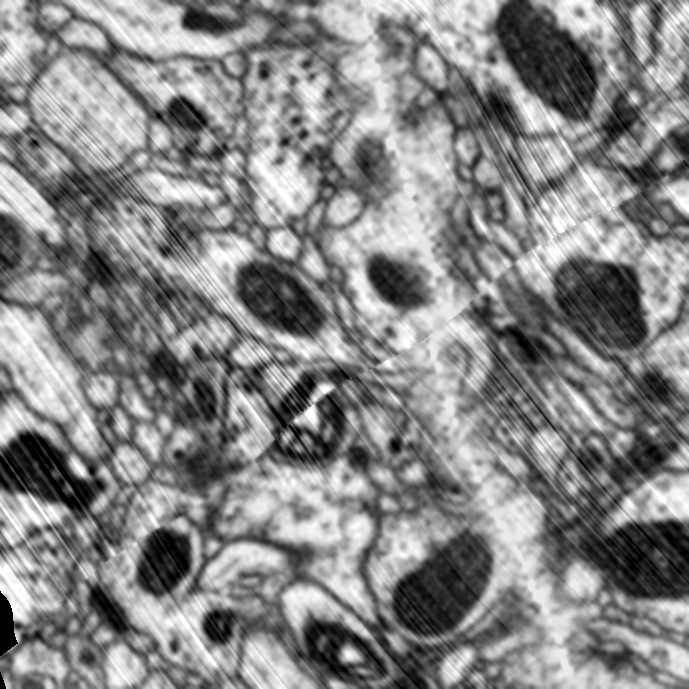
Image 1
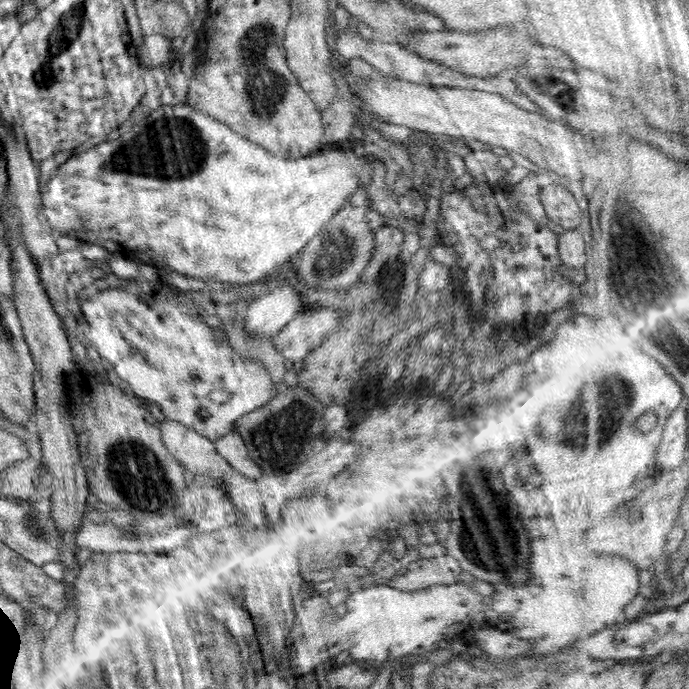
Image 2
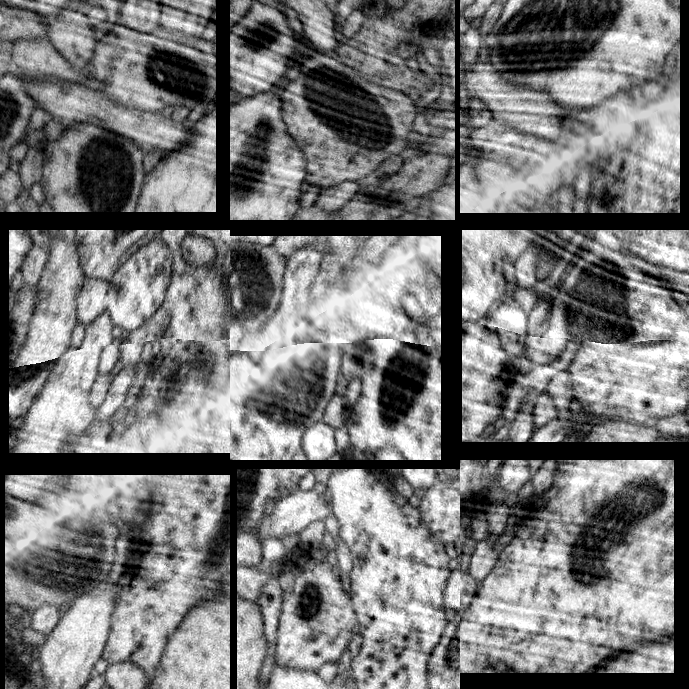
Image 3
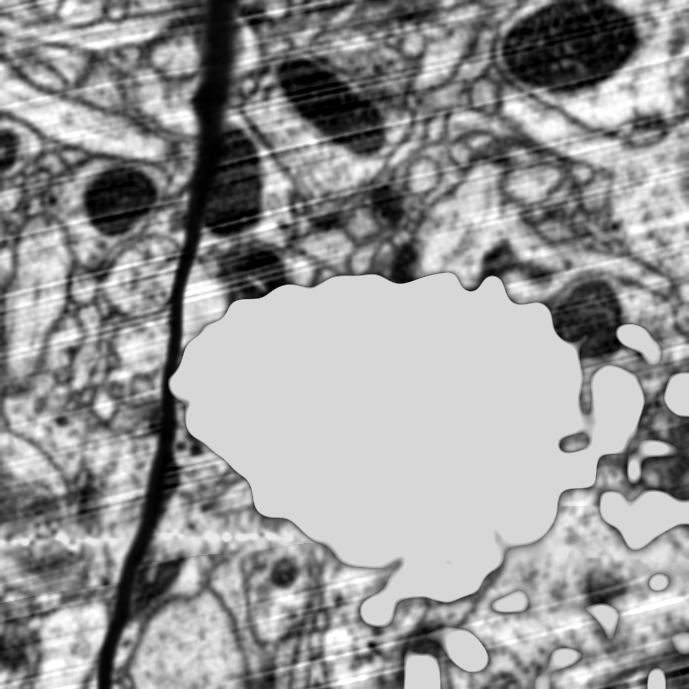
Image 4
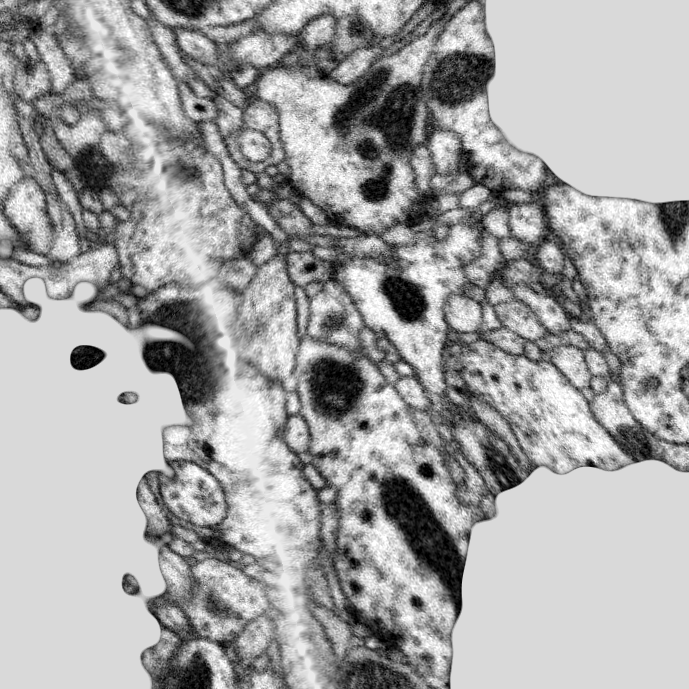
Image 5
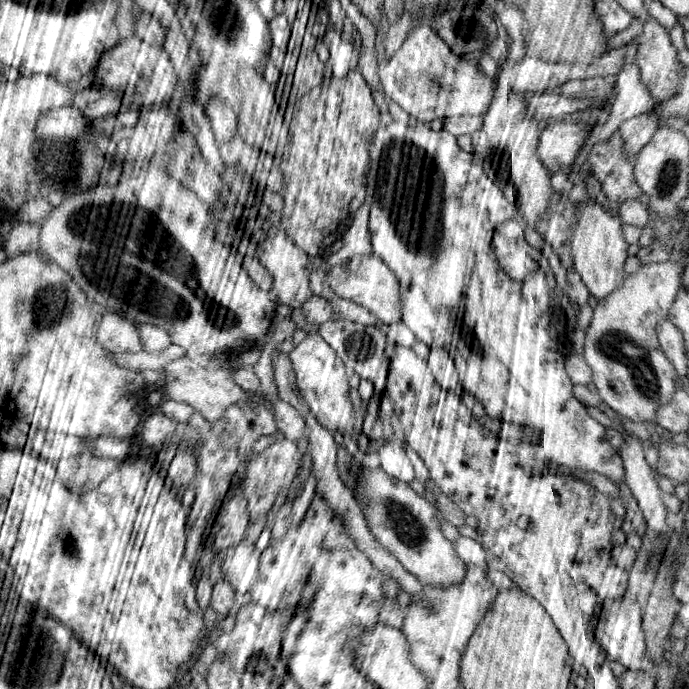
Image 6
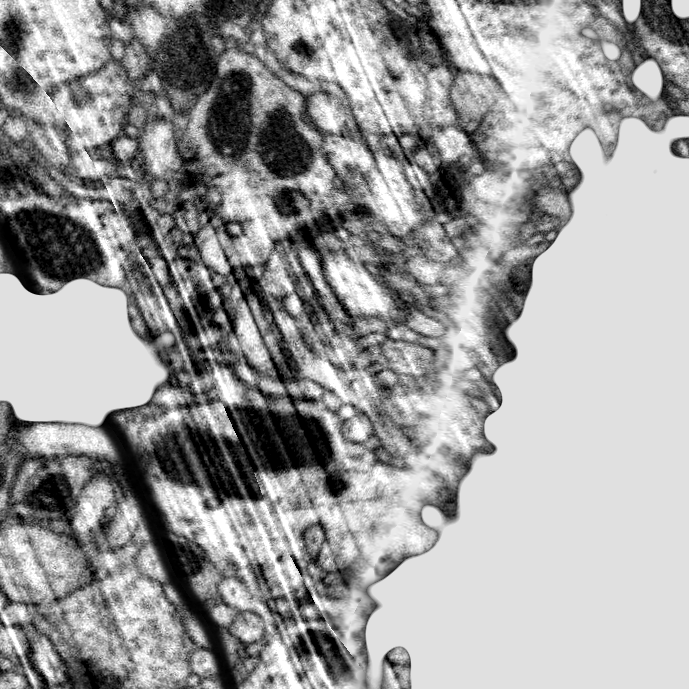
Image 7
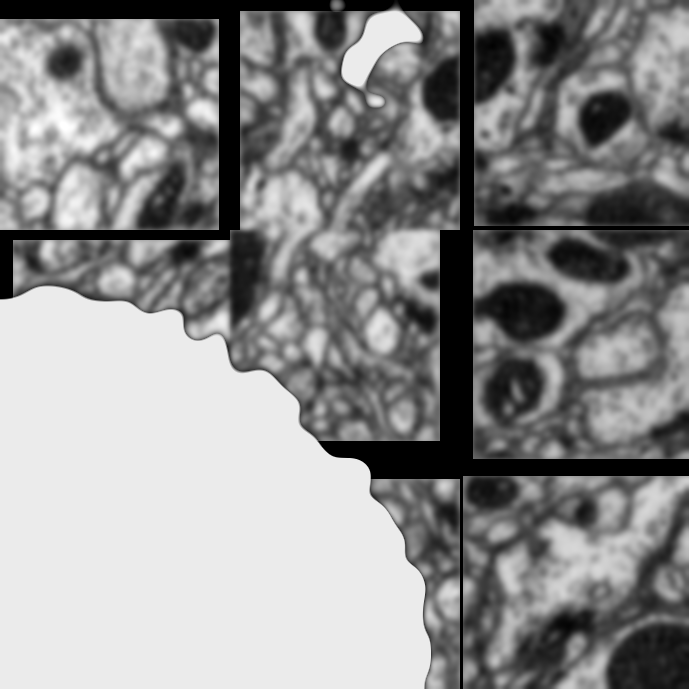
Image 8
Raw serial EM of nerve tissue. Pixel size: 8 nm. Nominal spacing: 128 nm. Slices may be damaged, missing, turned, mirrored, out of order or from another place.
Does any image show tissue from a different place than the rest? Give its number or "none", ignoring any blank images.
2

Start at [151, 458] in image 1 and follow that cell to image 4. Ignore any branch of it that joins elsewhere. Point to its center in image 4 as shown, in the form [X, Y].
[90, 317]

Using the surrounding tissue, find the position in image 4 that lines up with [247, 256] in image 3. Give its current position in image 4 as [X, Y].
[264, 252]

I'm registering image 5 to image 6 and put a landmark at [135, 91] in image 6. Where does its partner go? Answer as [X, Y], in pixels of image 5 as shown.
[252, 55]

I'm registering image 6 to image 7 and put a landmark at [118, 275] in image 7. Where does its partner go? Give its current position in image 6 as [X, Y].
[266, 108]

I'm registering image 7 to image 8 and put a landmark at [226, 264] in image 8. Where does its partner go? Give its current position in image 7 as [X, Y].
[250, 526]

